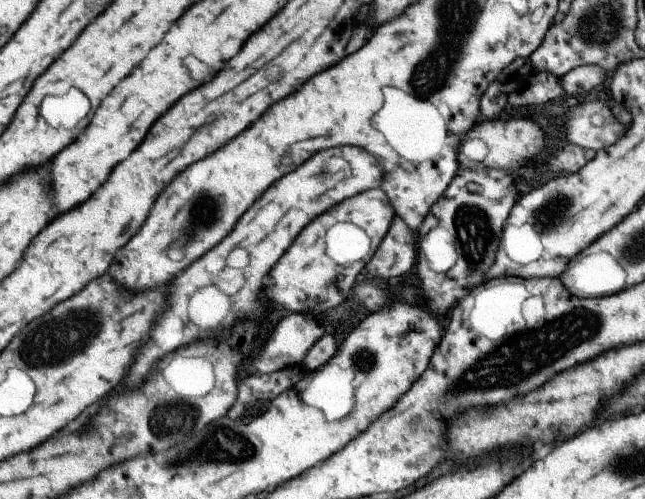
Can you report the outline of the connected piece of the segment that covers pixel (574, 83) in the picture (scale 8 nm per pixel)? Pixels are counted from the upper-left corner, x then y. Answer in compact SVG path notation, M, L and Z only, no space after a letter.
M579 65L559 77L559 84L565 94L581 94L606 83L607 75L599 66Z

